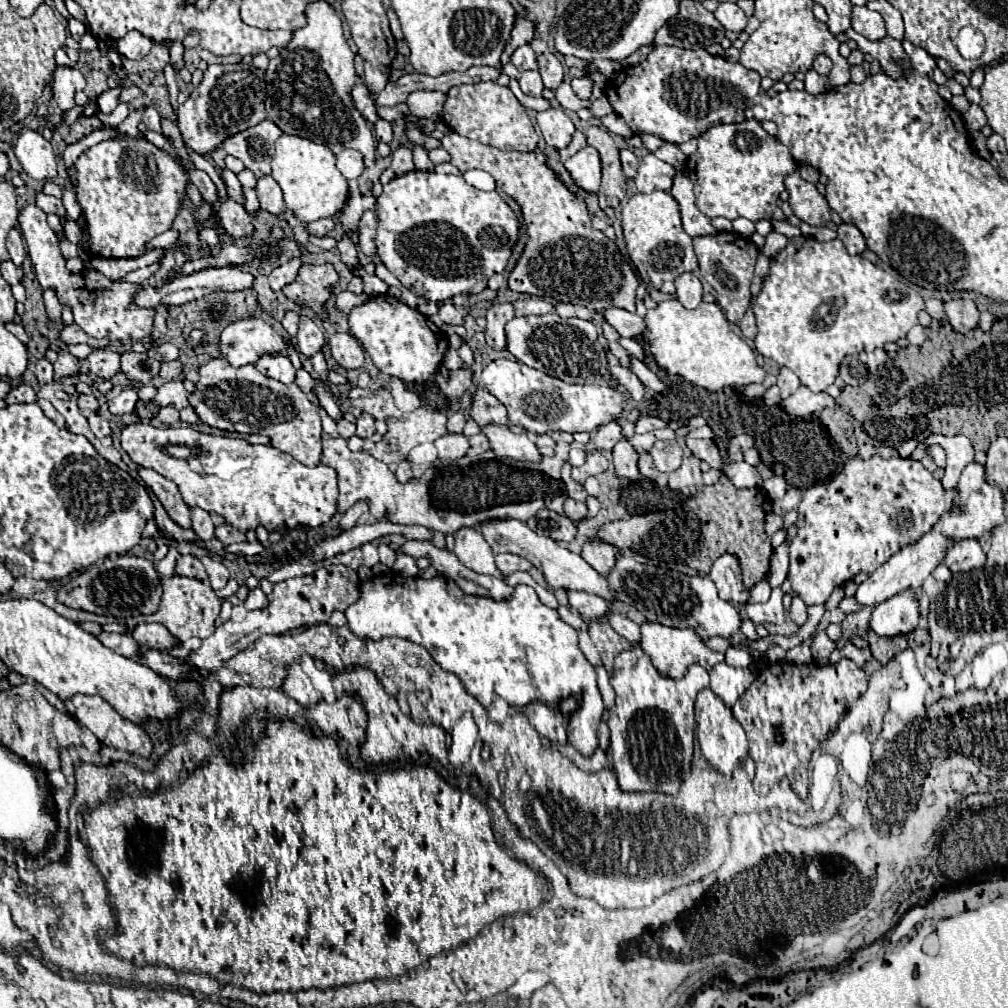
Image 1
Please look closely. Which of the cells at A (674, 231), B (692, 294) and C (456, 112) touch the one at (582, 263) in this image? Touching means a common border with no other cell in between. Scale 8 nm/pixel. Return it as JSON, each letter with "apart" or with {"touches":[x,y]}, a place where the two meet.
{"A":{"touches":[638,276]},"B":"apart","C":{"touches":[489,144]}}

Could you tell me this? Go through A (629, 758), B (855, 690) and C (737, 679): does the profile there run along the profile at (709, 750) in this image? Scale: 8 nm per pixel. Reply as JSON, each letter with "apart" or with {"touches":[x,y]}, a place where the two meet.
{"A":{"touches":[694,709]},"B":{"touches":[743,729]},"C":{"touches":[719,697]}}

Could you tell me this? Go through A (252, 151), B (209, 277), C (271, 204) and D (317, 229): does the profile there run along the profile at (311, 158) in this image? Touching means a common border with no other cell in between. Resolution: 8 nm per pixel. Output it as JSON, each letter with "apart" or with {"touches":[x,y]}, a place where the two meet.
{"A":{"touches":[274,152]},"B":"apart","C":{"touches":[281,191]},"D":{"touches":[322,217]}}

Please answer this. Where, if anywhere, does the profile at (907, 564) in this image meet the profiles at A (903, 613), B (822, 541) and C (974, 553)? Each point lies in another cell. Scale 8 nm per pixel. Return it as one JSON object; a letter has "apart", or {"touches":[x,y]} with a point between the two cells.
{"A":{"touches":[895,595]},"B":{"touches":[921,536]},"C":{"touches":[956,541]}}

